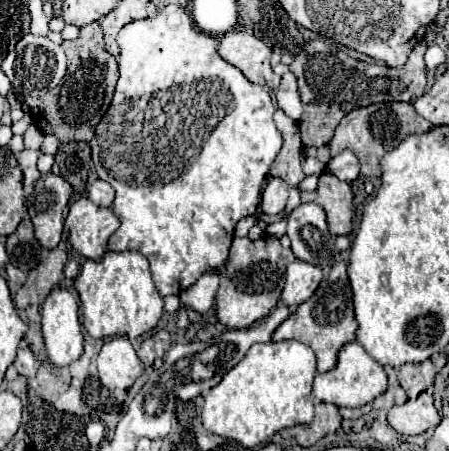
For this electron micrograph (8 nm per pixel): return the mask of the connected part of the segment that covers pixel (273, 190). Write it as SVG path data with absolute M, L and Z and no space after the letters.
M271 177L261 197L261 209L267 215L279 215L285 209L289 195L289 185L281 177Z

